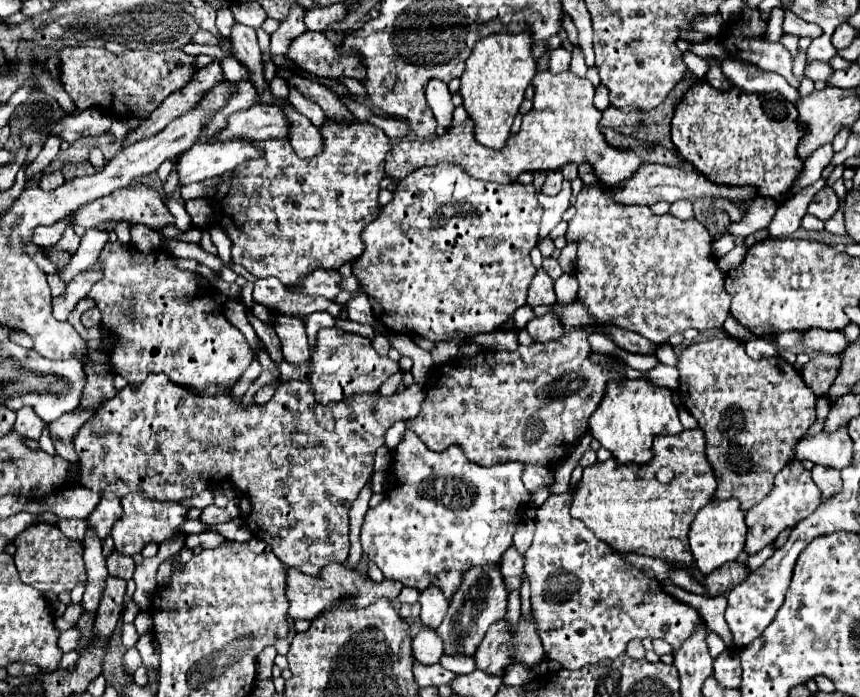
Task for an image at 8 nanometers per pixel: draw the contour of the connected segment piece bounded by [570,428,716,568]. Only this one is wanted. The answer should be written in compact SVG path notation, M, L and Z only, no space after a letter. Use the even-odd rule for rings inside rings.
M700 428L684 430L676 436L657 436L652 450L654 457L646 464L620 464L610 458L584 468L570 512L618 552L660 558L680 568L692 566L688 528L696 512L712 502L716 492L716 476L706 458L706 436ZM660 466L674 470L674 480L666 486L654 478Z

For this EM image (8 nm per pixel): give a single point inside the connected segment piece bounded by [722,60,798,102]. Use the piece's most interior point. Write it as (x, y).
(749, 78)

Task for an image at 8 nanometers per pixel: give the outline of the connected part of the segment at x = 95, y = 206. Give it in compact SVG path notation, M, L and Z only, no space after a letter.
M134 184L128 188L120 188L120 190L112 192L112 196L104 196L100 200L84 204L82 208L78 208L72 214L72 224L80 224L84 228L96 228L102 222L120 222L120 220L128 220L130 224L144 224L152 230L160 230L168 224L174 224L174 216L170 214L160 192L146 184Z

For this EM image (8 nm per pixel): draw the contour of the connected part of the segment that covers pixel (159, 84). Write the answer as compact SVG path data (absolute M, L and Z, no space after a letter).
M66 46L56 56L60 58L60 82L80 110L98 106L122 116L148 116L166 96L188 84L194 72L194 58L182 50L166 50L160 54L152 50L128 50L124 54L112 54L106 48Z

